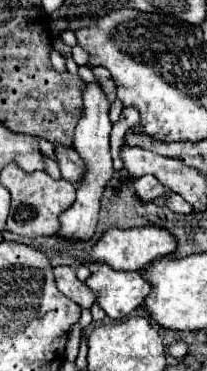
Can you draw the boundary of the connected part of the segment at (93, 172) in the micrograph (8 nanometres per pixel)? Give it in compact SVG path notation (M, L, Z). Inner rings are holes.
M80 66L78 74L80 74L82 82L86 82L86 90L84 90L84 112L82 112L82 118L80 118L80 122L76 126L76 132L74 132L74 150L78 152L78 156L84 162L84 174L76 182L76 200L74 200L74 204L66 212L60 214L60 226L62 228L60 228L58 234L66 236L66 238L86 240L96 230L100 196L102 196L108 180L114 174L112 172L112 156L110 156L110 130L112 130L112 122L108 118L110 102L106 100L104 92L96 84L90 68L88 66Z

